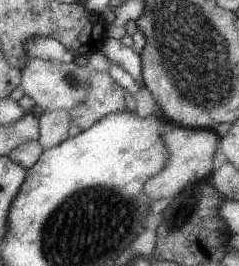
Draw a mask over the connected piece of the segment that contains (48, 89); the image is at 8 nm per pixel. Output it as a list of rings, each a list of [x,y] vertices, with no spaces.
[[[101,51],[90,56],[86,66],[79,66],[74,62],[61,63],[42,60],[42,58],[32,58],[22,69],[23,82],[22,88],[26,95],[34,100],[35,104],[45,111],[67,110],[78,108],[88,100],[92,88],[92,72],[102,72],[102,74],[111,74],[113,67],[112,61],[105,53]]]

